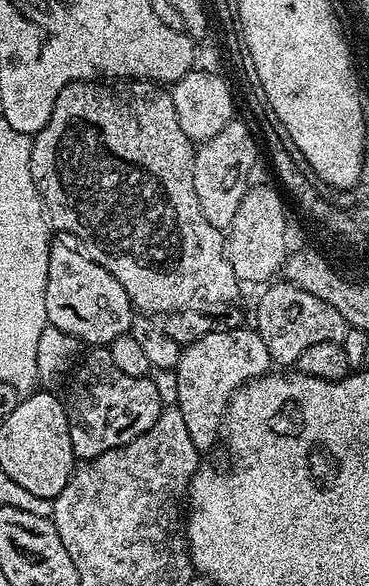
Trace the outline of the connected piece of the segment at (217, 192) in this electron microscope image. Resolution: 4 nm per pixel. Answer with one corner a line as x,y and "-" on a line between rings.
232,121
224,125
220,133
216,133
205,143
197,144
194,152
192,181
196,185
196,201
200,201
200,209
204,212
204,217
208,217
208,222
220,229
229,229
232,225
232,217
236,217
240,201
244,201
252,186
250,174
258,159
258,147
254,144
253,133
238,122

